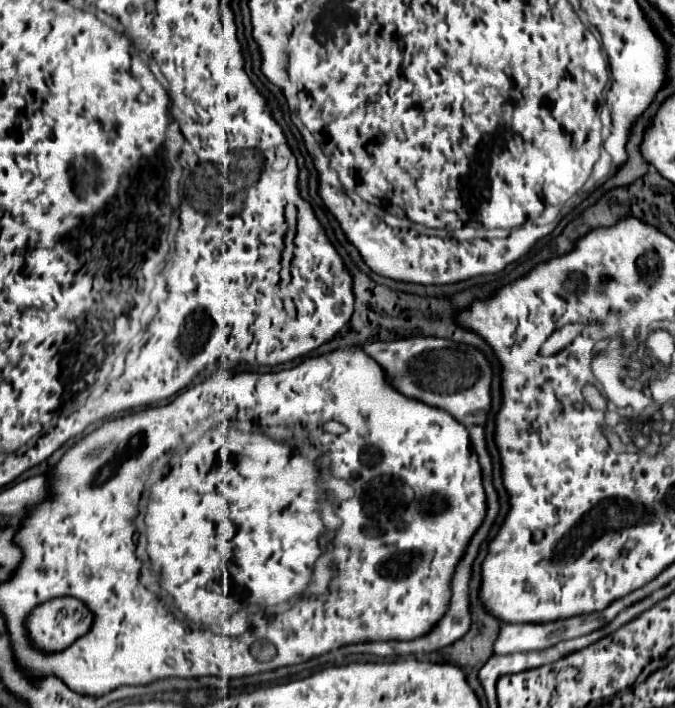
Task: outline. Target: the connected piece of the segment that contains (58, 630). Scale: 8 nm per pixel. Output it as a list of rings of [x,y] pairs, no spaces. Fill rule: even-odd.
[[[56,597],[56,599],[50,599],[46,603],[36,605],[30,611],[30,615],[26,617],[24,627],[26,627],[28,639],[32,641],[32,645],[38,651],[42,651],[42,653],[60,653],[66,647],[70,647],[78,637],[86,635],[90,631],[90,627],[92,627],[92,621],[94,621],[92,611],[80,599]]]

